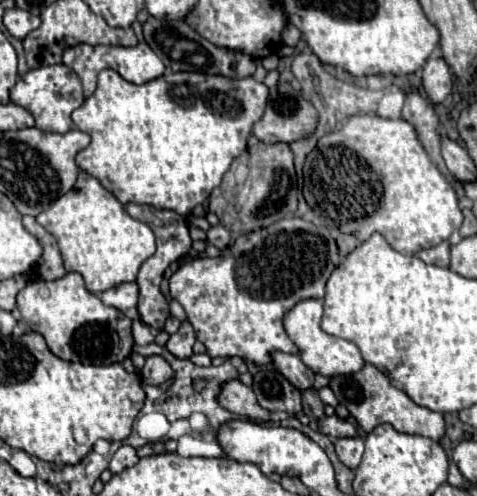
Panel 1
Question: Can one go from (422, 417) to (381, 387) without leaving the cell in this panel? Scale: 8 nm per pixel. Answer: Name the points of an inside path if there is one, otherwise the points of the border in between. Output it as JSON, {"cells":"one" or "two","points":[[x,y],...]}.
{"cells":"one","points":[[387,391]]}

